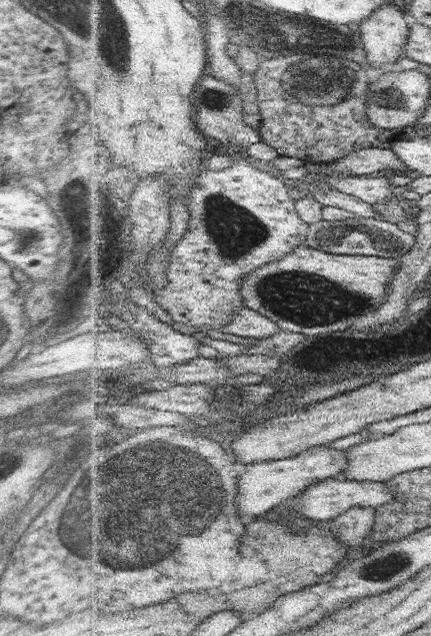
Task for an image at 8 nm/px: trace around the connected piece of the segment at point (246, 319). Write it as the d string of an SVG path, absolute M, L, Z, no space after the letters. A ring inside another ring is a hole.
M249 306L237 311L234 322L225 327L225 333L254 338L273 337L281 330L282 327L276 321Z

